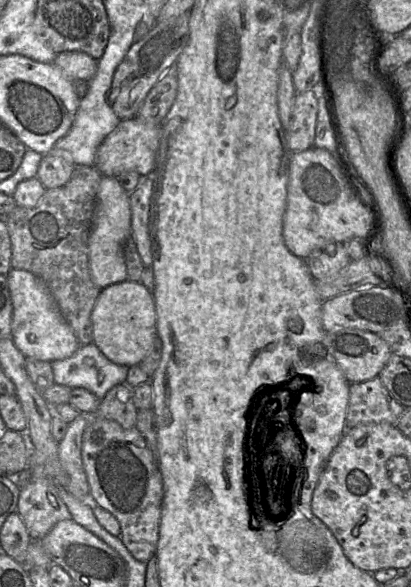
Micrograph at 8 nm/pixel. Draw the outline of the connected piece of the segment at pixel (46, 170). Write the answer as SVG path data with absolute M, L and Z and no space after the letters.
M51 149L43 155L37 178L45 189L53 189L66 184L72 176L75 165L65 150Z

